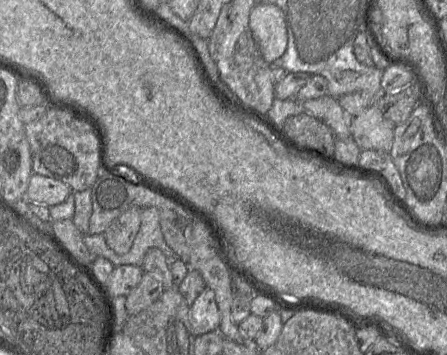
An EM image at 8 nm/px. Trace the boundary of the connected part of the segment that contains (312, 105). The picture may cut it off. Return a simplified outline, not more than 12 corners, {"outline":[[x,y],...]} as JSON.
{"outline":[[327,94],[301,102],[336,138],[351,137],[338,99]]}

